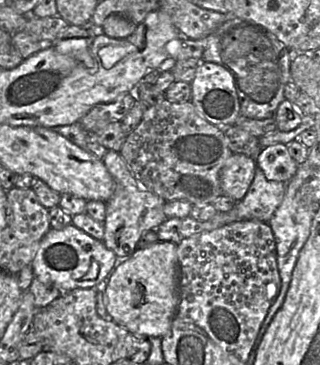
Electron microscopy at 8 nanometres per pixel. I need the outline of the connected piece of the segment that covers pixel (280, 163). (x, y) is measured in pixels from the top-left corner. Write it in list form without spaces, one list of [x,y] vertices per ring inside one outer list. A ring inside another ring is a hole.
[[[274,144],[263,148],[255,162],[268,180],[284,183],[288,183],[295,176],[299,167],[286,144]]]

